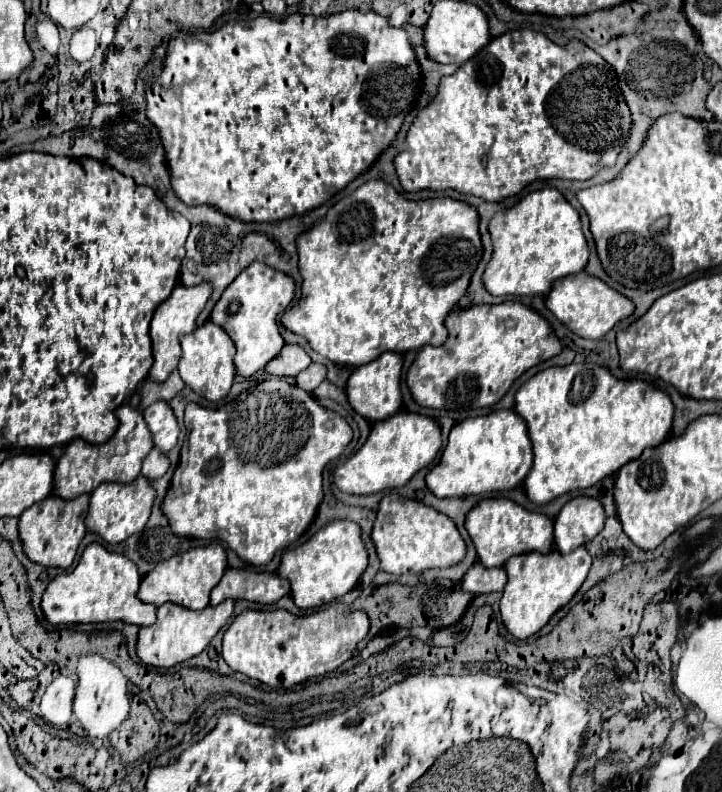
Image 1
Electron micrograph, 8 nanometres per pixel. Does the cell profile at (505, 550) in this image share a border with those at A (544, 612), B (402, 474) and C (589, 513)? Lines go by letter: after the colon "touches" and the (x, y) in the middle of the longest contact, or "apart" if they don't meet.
A: touches (527, 551)
B: apart
C: touches (553, 534)

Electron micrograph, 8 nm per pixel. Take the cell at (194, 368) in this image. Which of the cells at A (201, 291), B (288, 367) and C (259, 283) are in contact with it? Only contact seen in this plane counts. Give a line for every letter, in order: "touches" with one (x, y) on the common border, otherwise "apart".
A: touches (180, 345)
B: apart
C: touches (231, 340)

